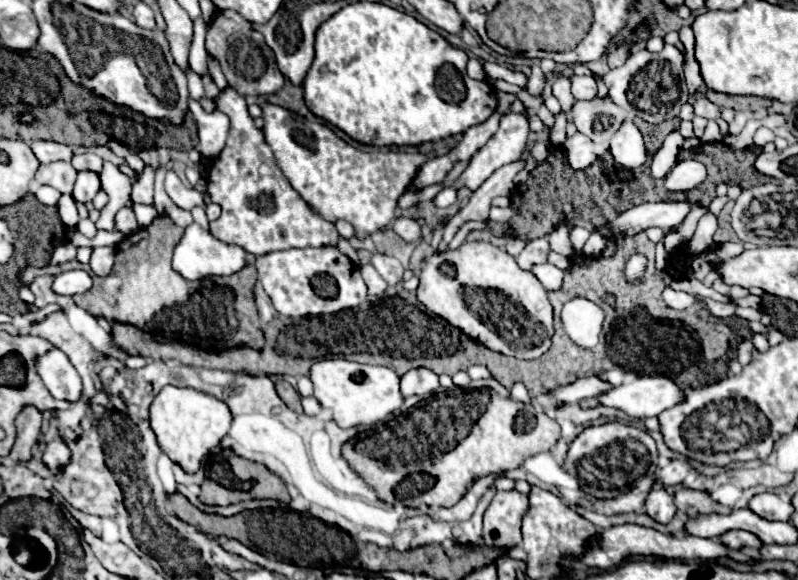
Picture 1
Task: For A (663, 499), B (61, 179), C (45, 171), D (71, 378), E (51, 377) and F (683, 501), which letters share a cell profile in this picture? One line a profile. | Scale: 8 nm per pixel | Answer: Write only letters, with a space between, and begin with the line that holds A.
A
B C
D E
F

